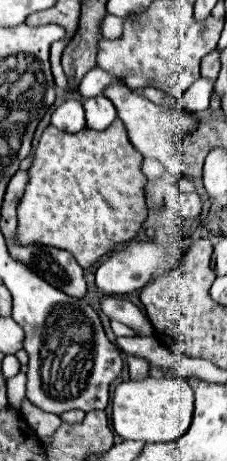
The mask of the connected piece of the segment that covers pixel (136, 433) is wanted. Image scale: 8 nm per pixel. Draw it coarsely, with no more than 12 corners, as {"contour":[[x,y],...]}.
{"contour":[[176,376],[116,386],[114,432],[172,442],[190,426],[194,390]]}

